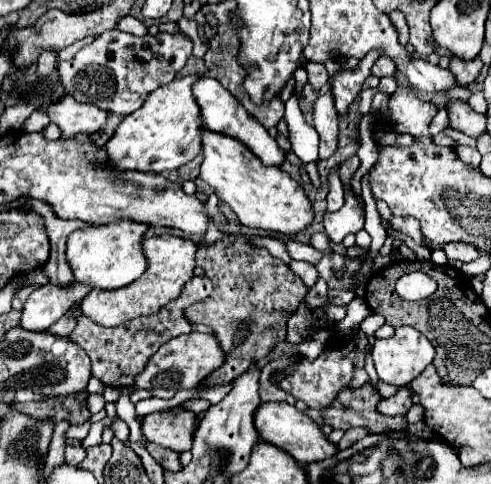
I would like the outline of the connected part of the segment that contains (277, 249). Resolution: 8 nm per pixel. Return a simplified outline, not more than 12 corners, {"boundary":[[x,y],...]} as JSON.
{"boundary":[[254,236],[249,241],[266,248],[287,265],[292,261],[285,243],[277,238]]}

